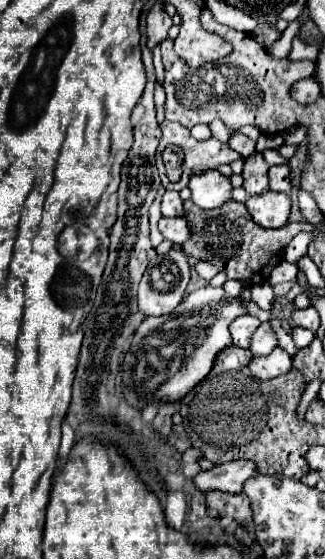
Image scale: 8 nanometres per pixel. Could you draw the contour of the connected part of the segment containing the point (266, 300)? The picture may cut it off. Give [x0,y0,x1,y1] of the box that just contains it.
[251,283,275,311]

